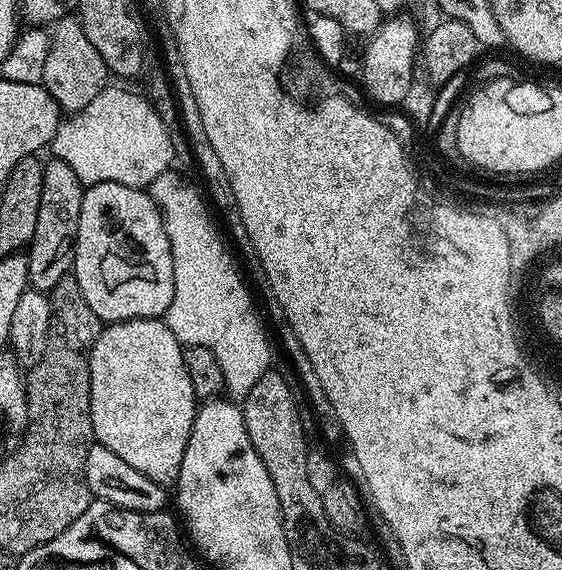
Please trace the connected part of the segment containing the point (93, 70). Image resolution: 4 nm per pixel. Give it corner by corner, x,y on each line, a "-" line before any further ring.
65,17
55,24
50,31
49,52
42,71
42,85
54,97
61,112
75,113
90,104
98,93
102,93
110,83
108,67
98,57
98,49
90,45
90,37
75,18

